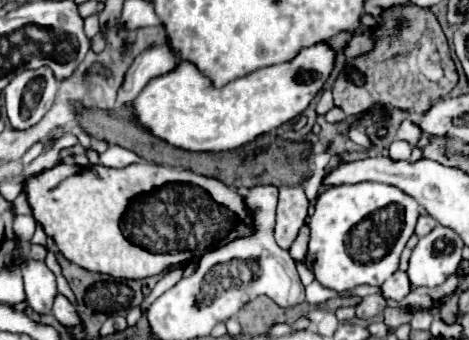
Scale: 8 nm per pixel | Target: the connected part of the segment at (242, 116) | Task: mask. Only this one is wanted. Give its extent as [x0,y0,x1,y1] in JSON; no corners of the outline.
[132,42,334,152]

